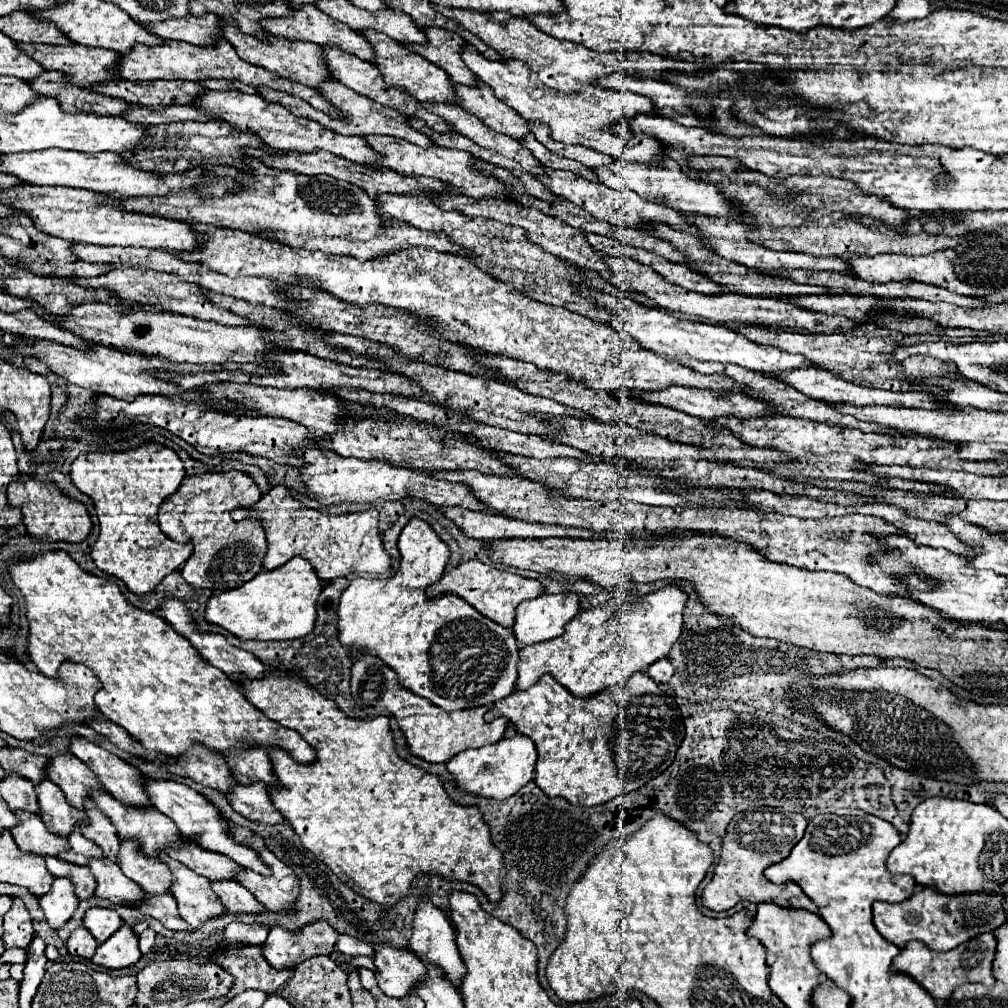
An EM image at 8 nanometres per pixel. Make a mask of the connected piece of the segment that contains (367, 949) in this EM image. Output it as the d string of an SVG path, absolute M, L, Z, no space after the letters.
M339 935L339 941L337 941L337 949L345 955L365 955L365 957L373 957L375 955L375 949L363 941L355 941L355 937L343 937Z

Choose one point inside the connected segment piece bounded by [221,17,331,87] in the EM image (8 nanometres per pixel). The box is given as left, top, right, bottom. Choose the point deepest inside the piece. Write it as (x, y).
(299, 61)

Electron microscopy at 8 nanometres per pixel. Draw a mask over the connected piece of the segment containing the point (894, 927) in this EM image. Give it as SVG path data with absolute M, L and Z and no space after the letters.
M919 889L903 903L873 903L873 923L893 945L905 947L907 941L921 941L933 951L951 951L979 933L991 933L1005 919L1003 897L943 897L933 889Z

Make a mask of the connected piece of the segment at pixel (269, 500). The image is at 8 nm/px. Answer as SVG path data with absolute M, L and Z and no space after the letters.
M277 485L267 495L261 497L253 509L237 509L231 513L235 521L243 519L259 519L263 523L263 531L267 537L267 553L263 559L263 571L277 569L285 565L295 555L307 559L317 577L321 581L333 581L337 577L345 577L349 573L387 573L391 569L391 557L385 553L375 509L363 513L349 515L329 515L325 511L305 509L299 501L295 501L287 487Z

